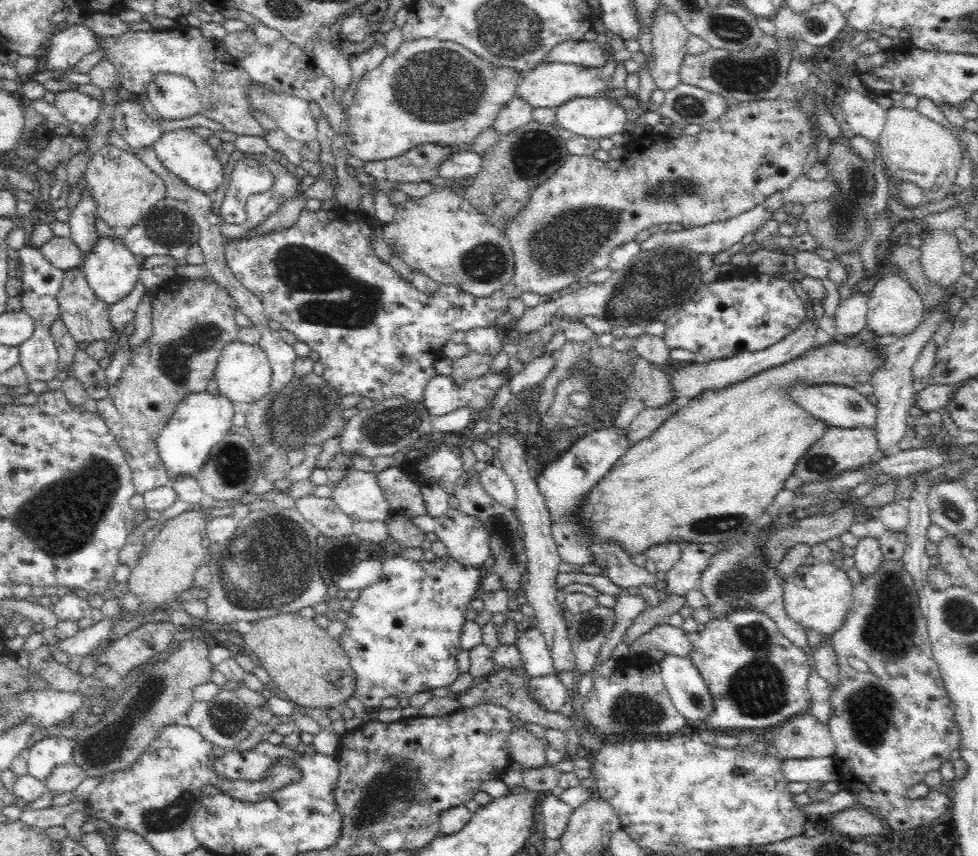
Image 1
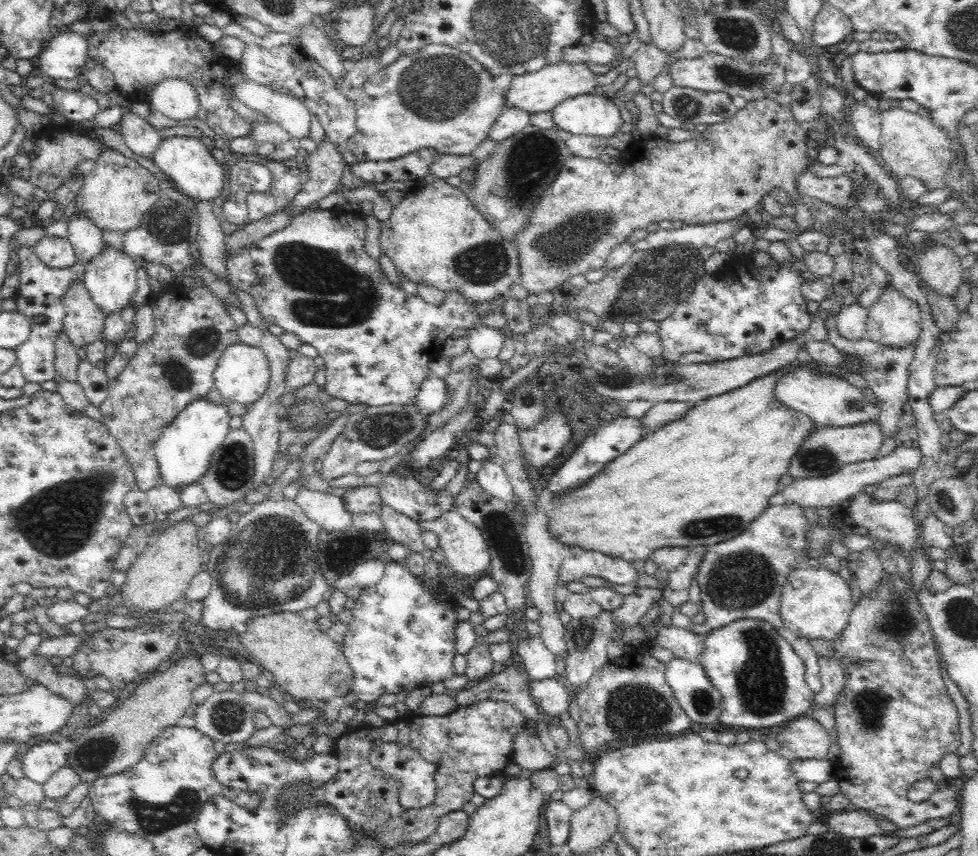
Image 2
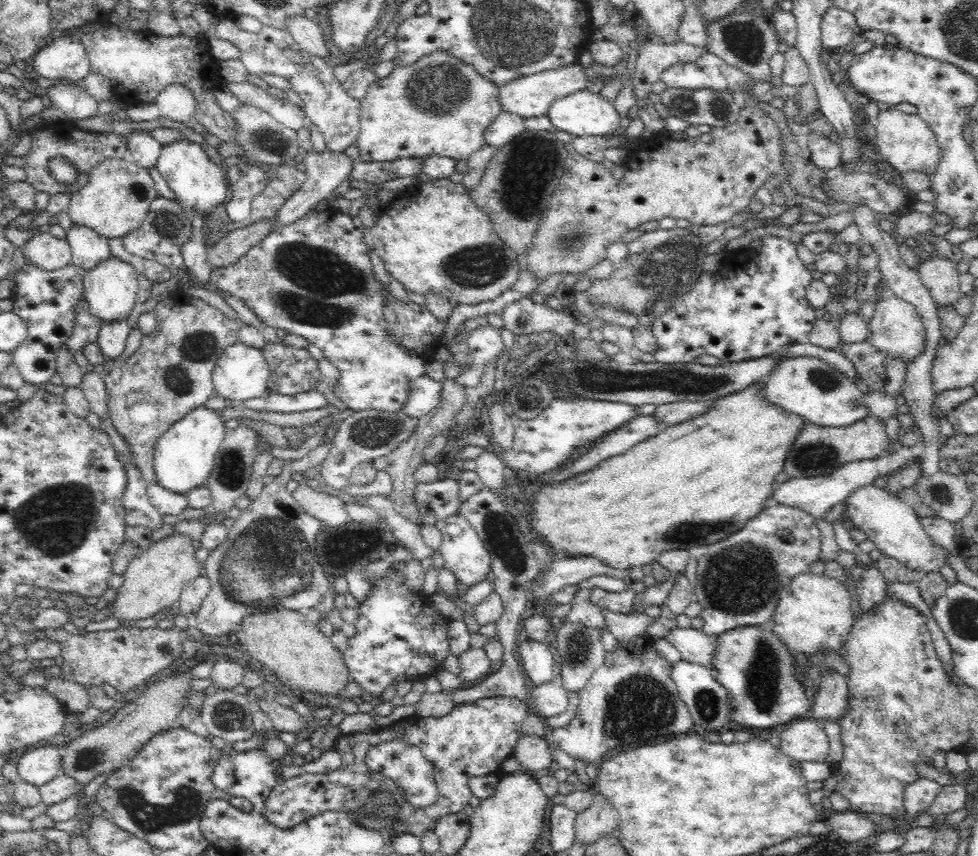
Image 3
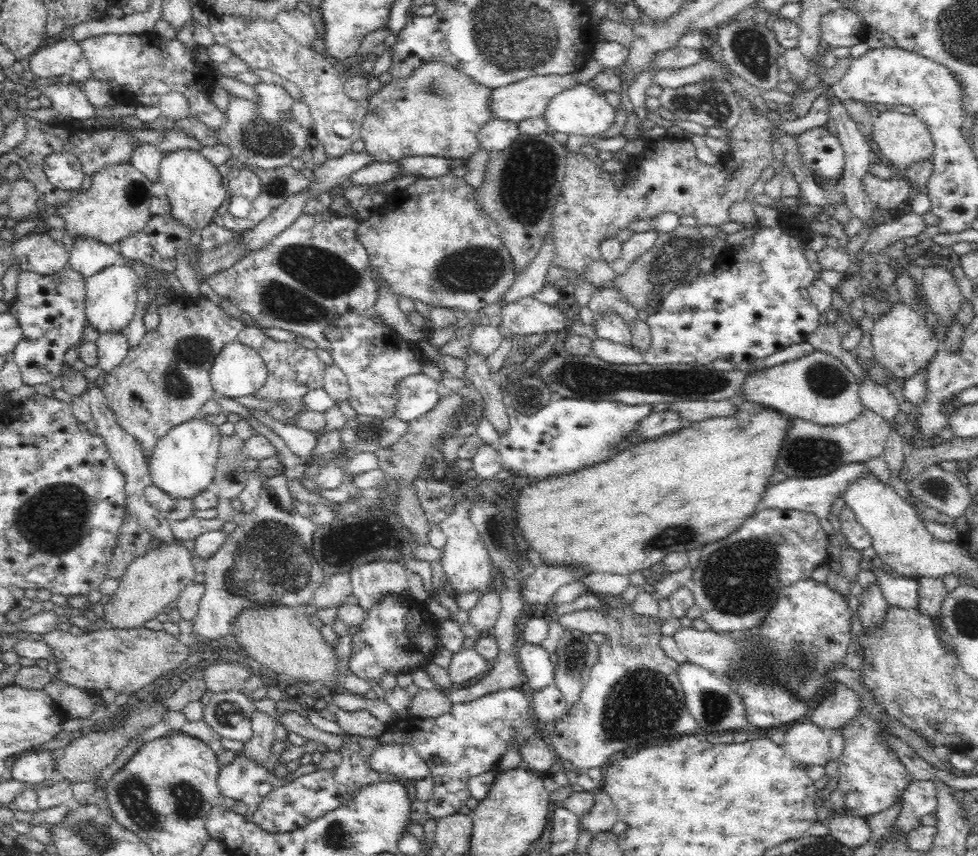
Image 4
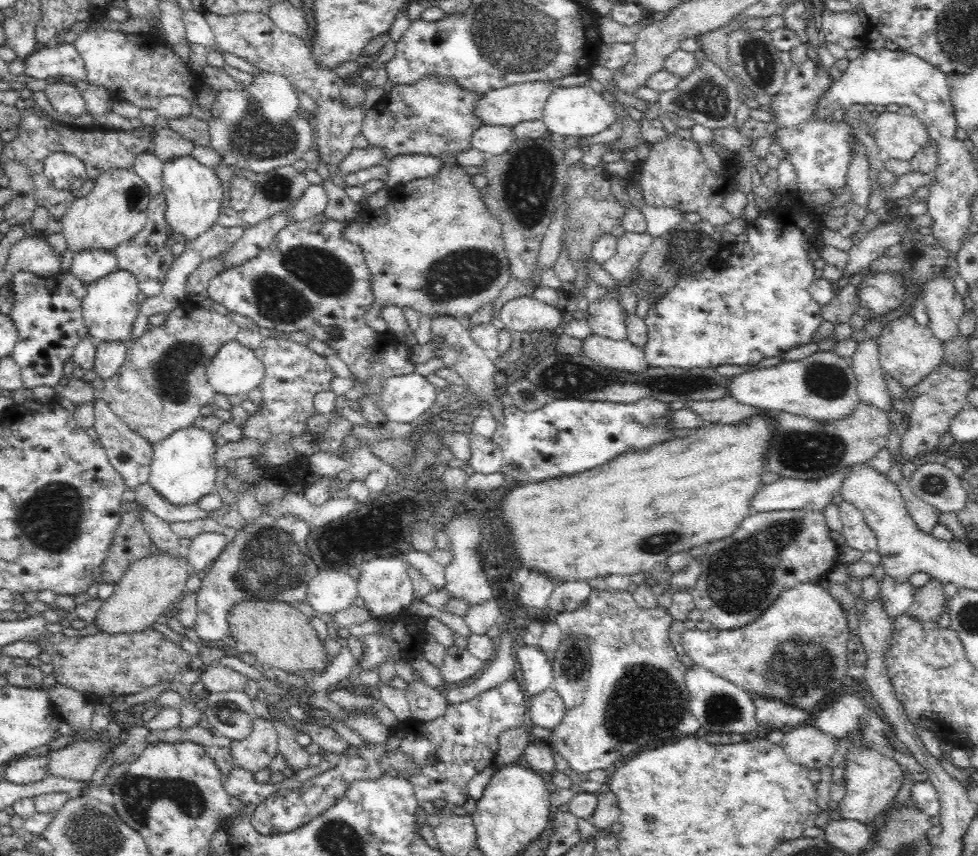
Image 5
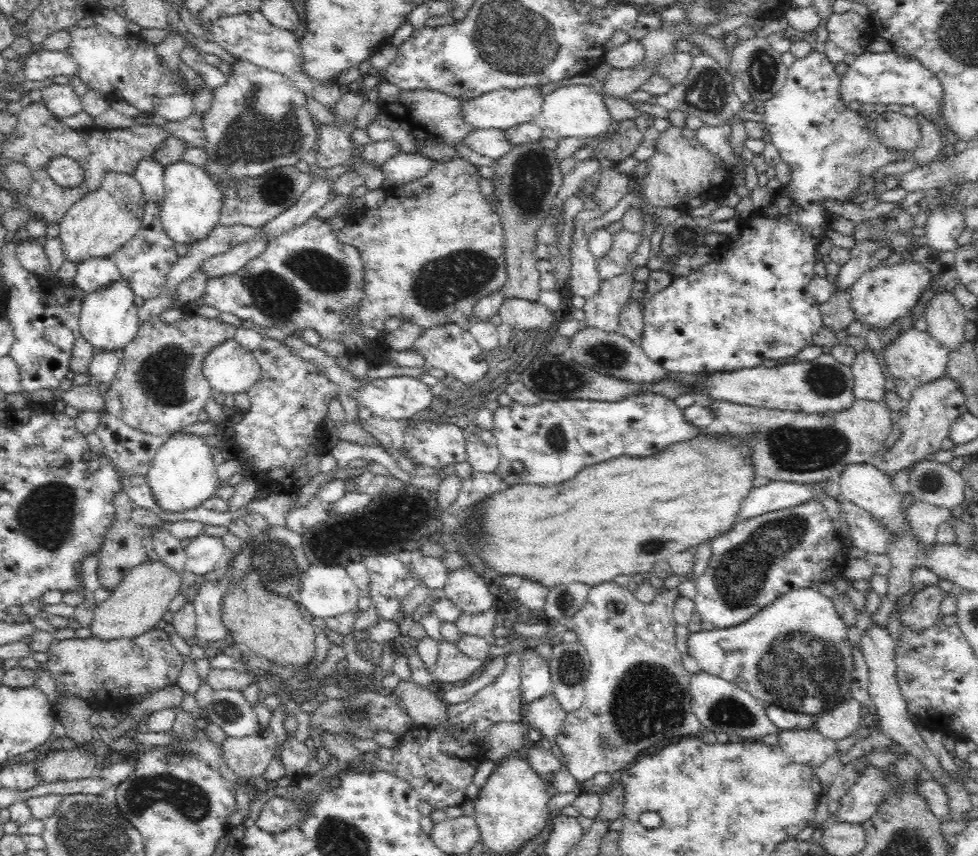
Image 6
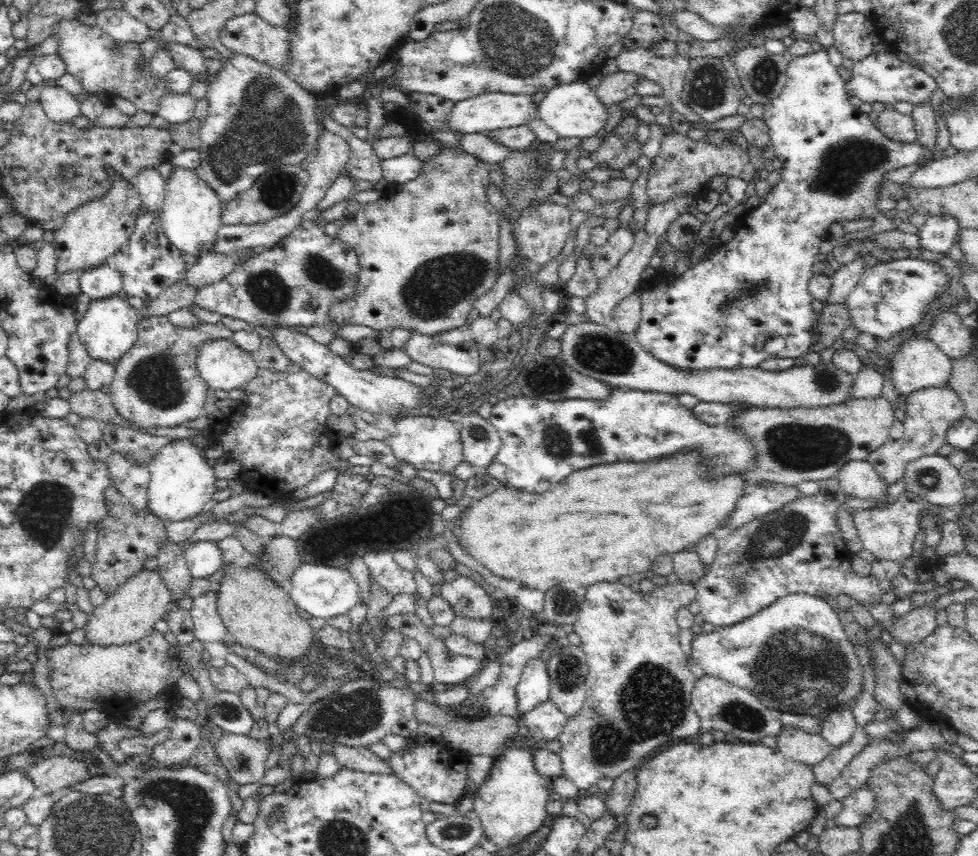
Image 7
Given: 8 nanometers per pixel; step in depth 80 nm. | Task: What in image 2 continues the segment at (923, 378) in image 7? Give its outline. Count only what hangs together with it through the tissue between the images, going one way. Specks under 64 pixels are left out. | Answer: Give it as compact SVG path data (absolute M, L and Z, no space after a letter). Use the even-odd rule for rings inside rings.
M891 284L867 308L866 331L878 344L900 347L916 341L921 334L919 304Z

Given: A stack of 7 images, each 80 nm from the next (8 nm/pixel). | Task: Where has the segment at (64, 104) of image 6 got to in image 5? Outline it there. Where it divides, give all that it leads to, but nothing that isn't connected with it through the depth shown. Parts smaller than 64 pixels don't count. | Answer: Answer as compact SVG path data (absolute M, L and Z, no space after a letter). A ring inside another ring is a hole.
M63 81L51 83L47 84L44 90L50 104L58 114L70 114L76 117L89 113L83 94L76 89L75 84Z

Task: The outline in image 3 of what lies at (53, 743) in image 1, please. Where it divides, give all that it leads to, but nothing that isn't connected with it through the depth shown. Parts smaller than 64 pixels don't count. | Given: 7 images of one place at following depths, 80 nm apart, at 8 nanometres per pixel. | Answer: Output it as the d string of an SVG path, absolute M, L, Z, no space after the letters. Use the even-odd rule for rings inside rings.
M54 744L25 750L18 759L17 770L22 781L42 786L62 772L63 749Z

